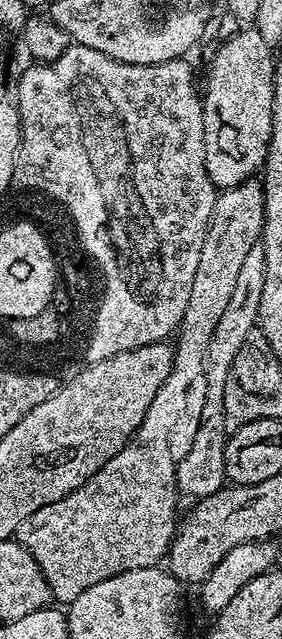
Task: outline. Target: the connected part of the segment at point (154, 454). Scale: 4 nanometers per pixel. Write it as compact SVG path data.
M262 179L246 180L232 188L224 188L216 195L213 214L209 218L209 230L205 234L205 246L201 246L201 262L197 262L197 274L193 274L193 290L189 290L189 306L185 306L183 323L179 325L173 340L175 361L161 390L157 390L157 398L149 402L149 410L145 410L141 426L132 434L128 444L113 458L109 458L109 462L105 462L105 466L101 466L101 470L97 470L93 478L89 478L81 487L73 490L73 494L61 498L61 502L41 506L37 514L29 514L29 518L21 522L17 539L39 564L51 595L56 601L58 599L63 602L73 601L97 582L104 582L105 579L113 578L114 575L121 574L125 570L158 565L166 557L177 531L177 516L175 520L177 460L176 457L171 457L171 431L178 426L179 419L187 408L187 395L190 394L191 387L194 384L196 387L200 383L207 358L209 338L229 302L237 274L241 270L241 262L245 262L245 254L249 254L254 244L260 243L264 214L265 198Z

